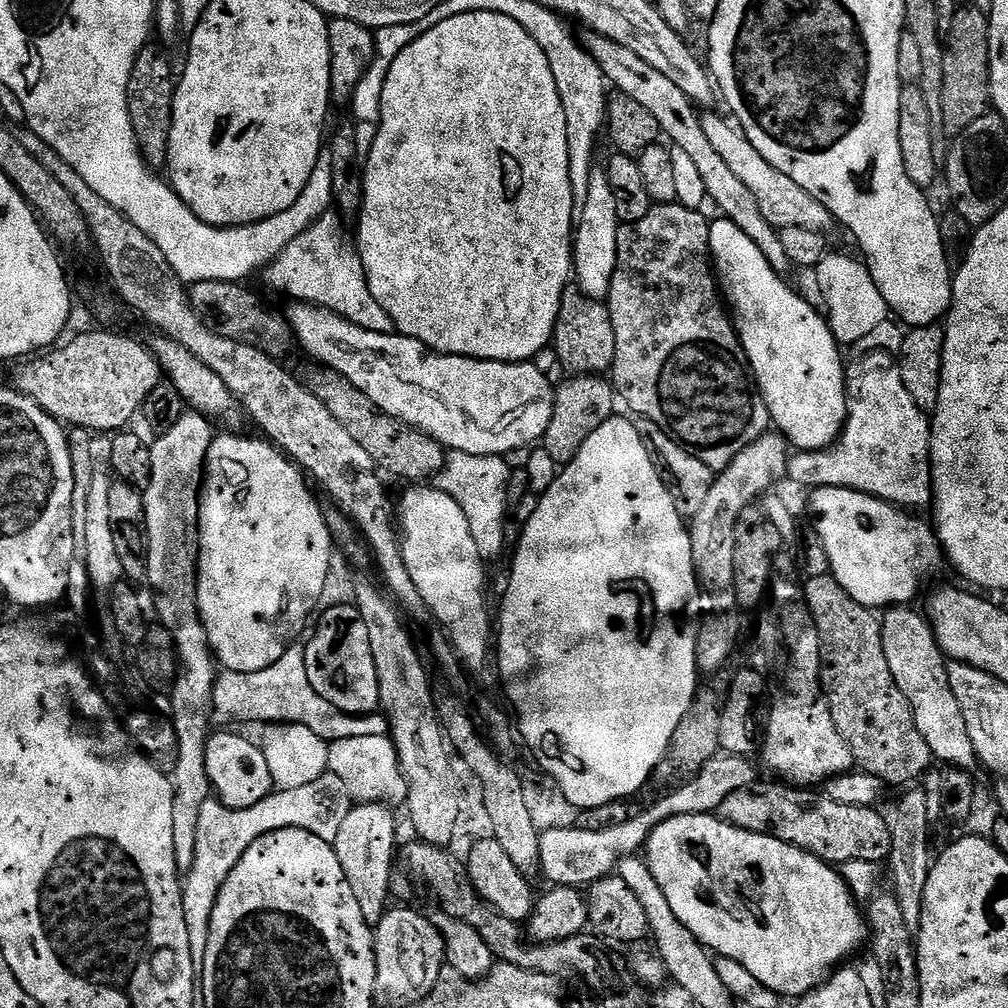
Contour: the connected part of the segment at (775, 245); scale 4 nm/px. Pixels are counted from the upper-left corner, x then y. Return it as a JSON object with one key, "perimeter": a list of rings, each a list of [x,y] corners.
{"perimeter":[[[591,30],[583,34],[583,48],[599,64],[605,81],[611,87],[613,84],[616,92],[626,94],[626,98],[634,98],[634,102],[641,104],[654,117],[654,122],[658,122],[661,133],[665,137],[669,136],[674,147],[683,150],[694,161],[694,166],[698,166],[698,174],[702,174],[702,182],[708,191],[708,200],[716,203],[716,208],[720,211],[717,213],[732,222],[742,234],[746,234],[746,238],[750,238],[750,242],[754,242],[754,246],[758,246],[758,250],[762,250],[773,271],[779,274],[793,271],[794,266],[790,258],[786,258],[786,250],[782,250],[779,231],[770,222],[766,222],[766,218],[762,218],[762,210],[758,210],[754,194],[750,194],[750,190],[746,190],[746,186],[742,186],[742,182],[734,178],[734,170],[730,170],[730,166],[726,166],[726,162],[722,162],[722,158],[714,154],[714,146],[710,146],[700,126],[701,115],[697,105],[686,94],[682,94],[682,90],[678,90],[678,86],[674,86],[674,82],[670,82],[666,74],[661,74],[659,70],[654,70],[654,66],[642,62],[642,58],[638,58],[634,50],[626,50],[626,46],[610,42],[605,36]]]}

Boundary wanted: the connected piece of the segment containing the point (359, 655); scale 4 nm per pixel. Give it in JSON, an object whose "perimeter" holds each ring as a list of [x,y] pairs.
{"perimeter":[[[351,603],[336,604],[324,612],[312,641],[304,648],[306,658],[306,674],[310,678],[310,686],[330,706],[345,716],[367,716],[380,708],[380,691],[378,690],[378,674],[374,666],[374,654],[370,654],[370,634],[366,634],[366,622],[362,622],[360,612]]]}

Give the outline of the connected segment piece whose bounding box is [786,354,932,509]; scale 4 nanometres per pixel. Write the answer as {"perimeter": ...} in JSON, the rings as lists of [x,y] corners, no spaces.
{"perimeter":[[[888,354],[866,356],[863,360],[849,363],[846,368],[846,387],[848,418],[844,421],[840,439],[823,452],[797,451],[789,459],[787,479],[792,479],[805,490],[852,488],[855,492],[864,492],[868,496],[876,496],[890,504],[907,506],[909,509],[929,507],[932,504],[932,426],[929,417],[918,406],[914,406],[914,398],[910,398],[902,382],[899,363]]]}

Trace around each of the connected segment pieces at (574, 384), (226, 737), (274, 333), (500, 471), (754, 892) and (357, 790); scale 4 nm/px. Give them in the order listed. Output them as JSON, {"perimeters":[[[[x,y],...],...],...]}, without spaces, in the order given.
{"perimeters":[[[[576,374],[568,379],[572,380],[555,389],[554,412],[542,441],[542,448],[558,466],[570,463],[578,454],[582,442],[586,442],[586,438],[590,438],[590,434],[594,434],[602,422],[612,419],[614,415],[614,388],[607,379],[594,374]]],[[[211,733],[205,741],[204,757],[209,785],[217,799],[230,809],[246,809],[269,795],[274,785],[263,749],[240,734],[213,734]]],[[[202,282],[188,288],[188,301],[192,303],[194,314],[202,318],[206,330],[210,330],[223,340],[229,340],[235,344],[254,346],[267,356],[284,358],[291,348],[294,348],[294,337],[291,329],[272,312],[264,309],[264,304],[251,292],[244,288],[240,282]]],[[[452,454],[447,457],[444,468],[438,477],[438,487],[441,492],[452,498],[462,508],[462,514],[470,524],[470,534],[474,538],[474,546],[478,546],[480,559],[491,562],[504,548],[504,520],[506,524],[506,512],[504,516],[504,491],[508,488],[510,471],[502,456],[465,456]]],[[[719,815],[671,816],[669,820],[662,822],[648,835],[648,842],[642,849],[642,856],[647,863],[650,874],[654,876],[654,881],[658,882],[658,886],[661,887],[662,893],[666,896],[666,901],[670,902],[670,909],[674,912],[675,917],[690,930],[690,934],[697,939],[697,942],[717,957],[736,960],[762,986],[776,993],[780,998],[785,998],[785,996],[799,998],[808,992],[812,992],[815,988],[819,988],[832,975],[837,965],[844,962],[839,962],[839,960],[854,955],[863,944],[865,947],[866,941],[869,939],[870,933],[865,917],[862,915],[861,909],[860,912],[856,909],[858,901],[853,896],[852,891],[848,889],[848,884],[844,881],[843,875],[833,865],[827,864],[824,860],[819,860],[817,856],[811,856],[809,852],[803,852],[800,848],[790,846],[778,838],[770,838],[735,828],[733,824],[721,820]]],[[[388,736],[333,740],[329,743],[327,762],[329,773],[346,784],[353,803],[381,803],[396,808],[407,801],[408,784],[401,774],[396,747]]]]}

